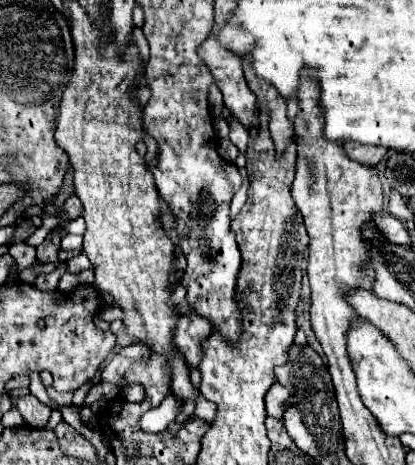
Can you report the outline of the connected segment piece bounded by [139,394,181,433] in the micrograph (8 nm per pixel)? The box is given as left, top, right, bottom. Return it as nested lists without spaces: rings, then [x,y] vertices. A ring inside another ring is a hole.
[[[170,394],[163,400],[160,406],[152,408],[139,420],[139,426],[142,430],[151,433],[158,433],[165,430],[168,425],[175,421],[181,408],[181,403]]]

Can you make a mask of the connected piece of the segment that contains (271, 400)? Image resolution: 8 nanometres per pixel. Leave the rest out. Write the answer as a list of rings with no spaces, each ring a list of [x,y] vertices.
[[[273,384],[265,396],[265,406],[267,414],[281,418],[285,412],[285,404],[289,402],[289,390],[283,384]]]

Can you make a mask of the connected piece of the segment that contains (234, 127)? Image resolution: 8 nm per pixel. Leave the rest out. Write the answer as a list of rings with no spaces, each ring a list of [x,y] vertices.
[[[233,120],[231,122],[231,132],[229,132],[229,140],[239,148],[241,154],[247,152],[247,142],[249,142],[249,132],[243,128],[241,122]]]

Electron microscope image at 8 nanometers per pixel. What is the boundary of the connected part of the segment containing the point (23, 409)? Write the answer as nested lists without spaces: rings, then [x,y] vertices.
[[[33,394],[21,396],[15,404],[17,404],[21,416],[25,418],[25,422],[29,422],[35,428],[43,428],[51,416],[51,408],[45,406],[43,402],[39,402]]]

